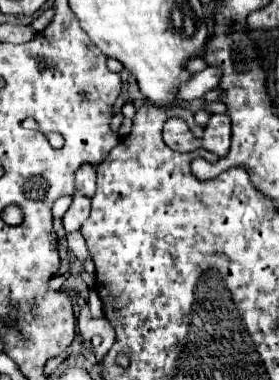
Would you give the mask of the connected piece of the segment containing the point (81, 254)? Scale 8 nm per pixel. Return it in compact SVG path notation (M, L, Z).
M75 231L73 235L67 235L67 245L69 245L69 249L75 253L75 257L77 257L79 261L85 261L85 259L89 259L87 245L85 245L85 239L83 239L81 231Z

